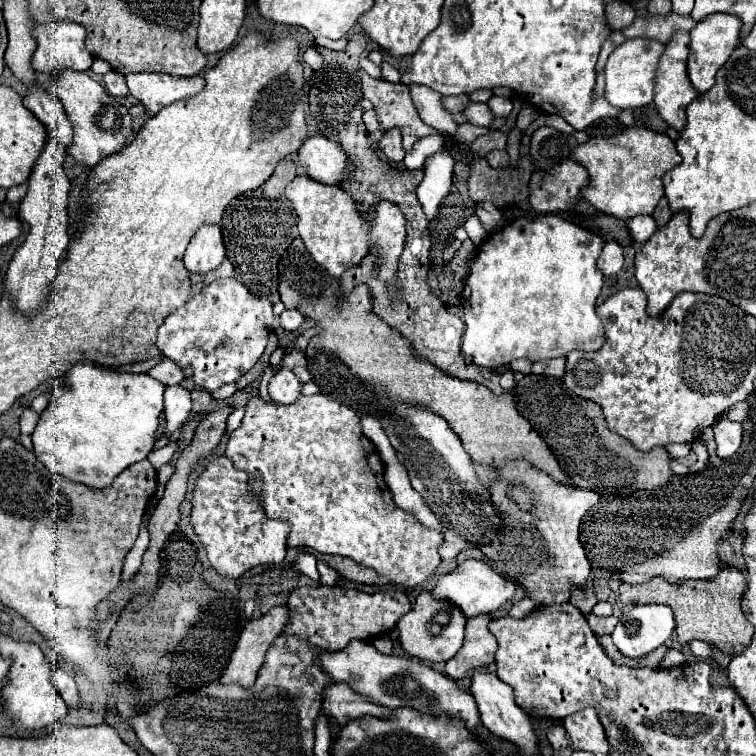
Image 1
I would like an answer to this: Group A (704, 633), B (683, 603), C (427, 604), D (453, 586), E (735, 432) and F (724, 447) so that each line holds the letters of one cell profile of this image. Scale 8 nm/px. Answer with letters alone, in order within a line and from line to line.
A B
C
D
E F

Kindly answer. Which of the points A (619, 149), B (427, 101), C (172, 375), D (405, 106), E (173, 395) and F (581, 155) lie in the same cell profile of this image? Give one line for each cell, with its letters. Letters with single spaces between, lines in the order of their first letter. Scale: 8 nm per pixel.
A F
B
C
D
E

